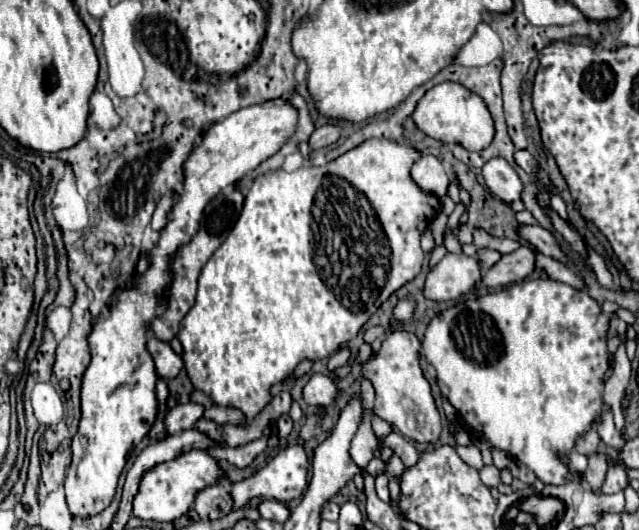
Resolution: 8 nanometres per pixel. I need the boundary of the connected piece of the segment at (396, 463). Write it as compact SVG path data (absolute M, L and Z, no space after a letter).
M394 454L386 463L384 470L386 474L390 474L390 476L396 476L396 478L400 480L400 478L402 478L402 474L406 472L406 466L404 466L400 457Z

